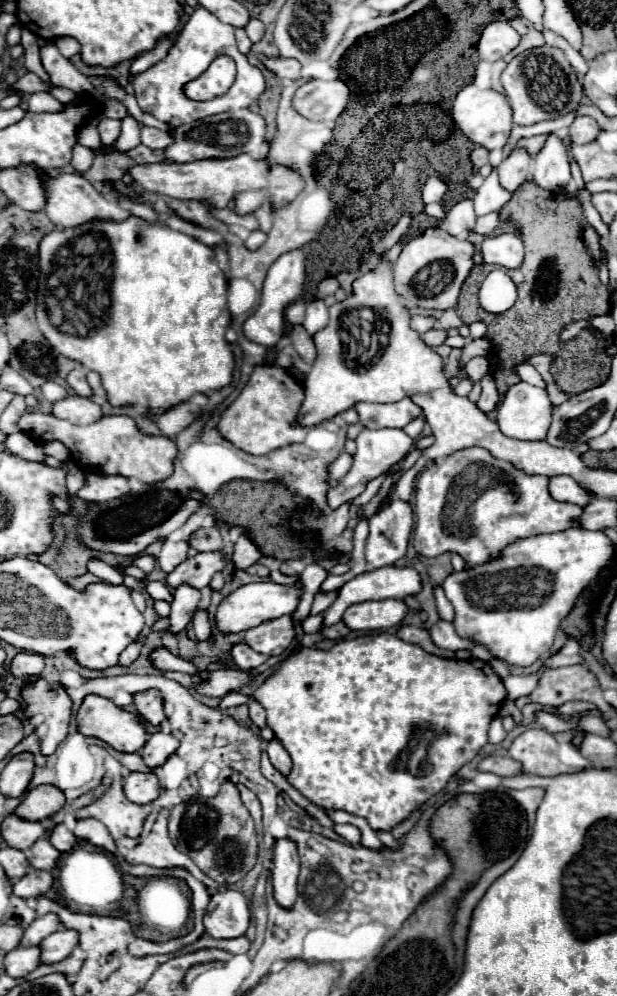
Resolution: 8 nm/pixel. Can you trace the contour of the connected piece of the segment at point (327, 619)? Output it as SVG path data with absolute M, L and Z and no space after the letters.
M383 566L383 568L377 568L377 570L371 570L371 572L365 572L353 580L349 580L345 586L339 588L337 592L337 598L335 602L327 608L327 612L323 614L323 624L321 628L329 628L337 622L343 620L343 614L345 610L351 606L351 604L357 604L357 602L365 602L365 600L387 600L387 598L407 598L407 596L413 596L413 594L419 594L423 590L423 584L421 584L421 576L415 568L411 566Z

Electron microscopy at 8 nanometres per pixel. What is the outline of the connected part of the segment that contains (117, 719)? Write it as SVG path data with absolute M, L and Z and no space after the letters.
M97 694L83 698L83 704L77 710L77 728L83 736L95 736L119 752L137 752L147 742L147 732L137 714L119 708L111 700Z

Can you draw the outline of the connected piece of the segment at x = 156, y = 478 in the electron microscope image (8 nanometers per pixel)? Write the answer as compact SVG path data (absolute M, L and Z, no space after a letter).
M29 412L19 420L19 426L23 432L31 434L41 444L49 440L61 440L73 456L87 456L87 458L77 458L75 464L91 472L119 474L125 478L137 478L147 484L163 482L173 474L173 462L177 456L175 442L165 436L141 434L129 416L103 416L99 422L75 426L67 420L53 418L53 414Z

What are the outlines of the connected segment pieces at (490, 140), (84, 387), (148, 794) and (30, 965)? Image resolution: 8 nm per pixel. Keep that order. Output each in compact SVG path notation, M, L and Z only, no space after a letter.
M475 84L465 86L463 90L459 90L451 114L453 114L455 124L463 130L463 134L477 146L495 150L495 148L503 148L509 140L509 132L513 128L511 106L509 106L507 96L503 96L497 90L481 90Z
M79 368L69 372L67 384L69 384L69 388L71 388L73 392L77 392L77 394L81 394L81 396L91 396L91 394L93 394L93 390L89 388L89 384L87 384L87 380L85 380L85 372L81 372Z
M131 772L123 780L123 790L131 802L147 804L159 796L159 780L153 772Z
M17 946L5 956L5 970L11 978L25 978L31 970L35 970L41 964L39 960L39 948L31 946Z

